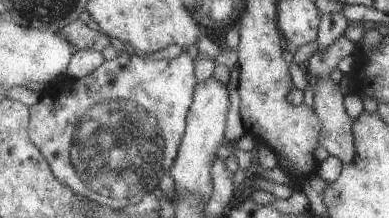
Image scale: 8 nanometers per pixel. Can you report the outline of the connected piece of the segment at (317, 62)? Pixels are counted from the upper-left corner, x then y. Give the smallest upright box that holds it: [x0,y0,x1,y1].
[308,34,356,164]

